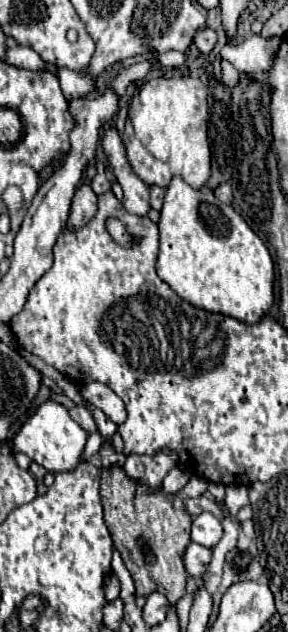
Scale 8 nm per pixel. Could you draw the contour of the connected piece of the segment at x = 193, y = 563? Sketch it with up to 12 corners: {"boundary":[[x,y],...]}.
{"boundary":[[190,542],[184,568],[190,576],[206,570],[212,550]]}

